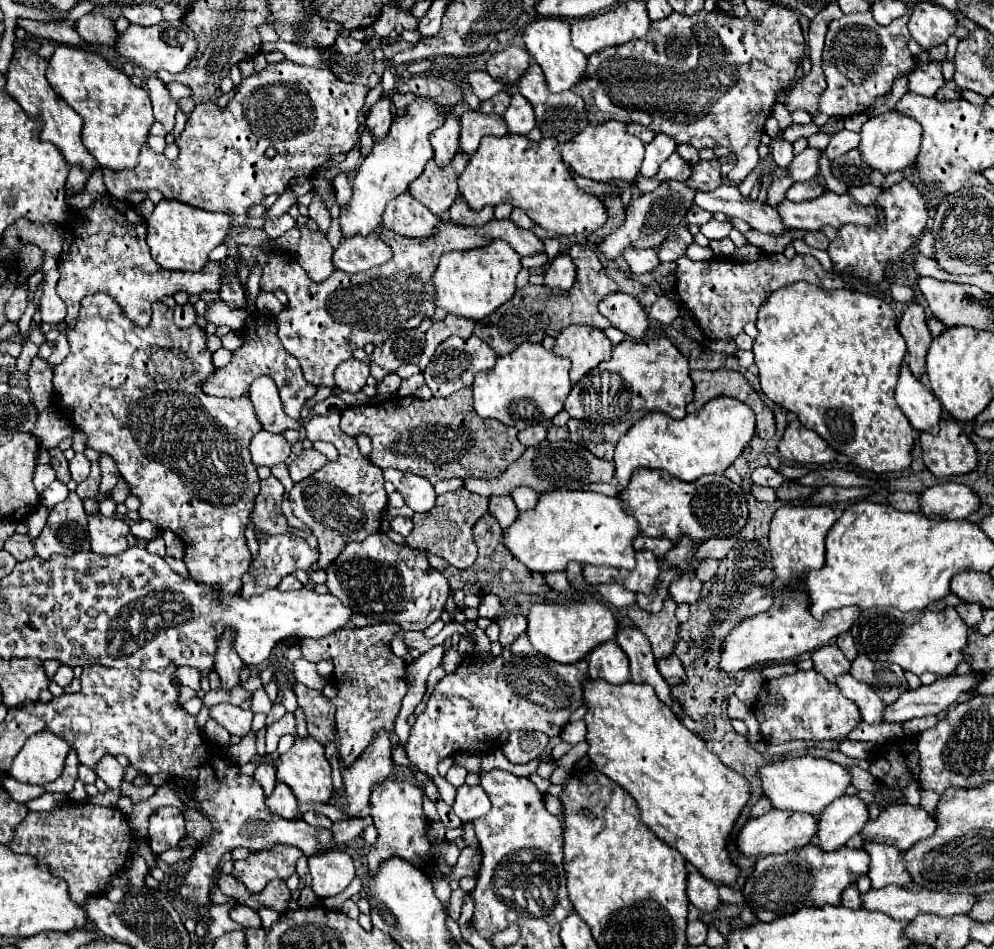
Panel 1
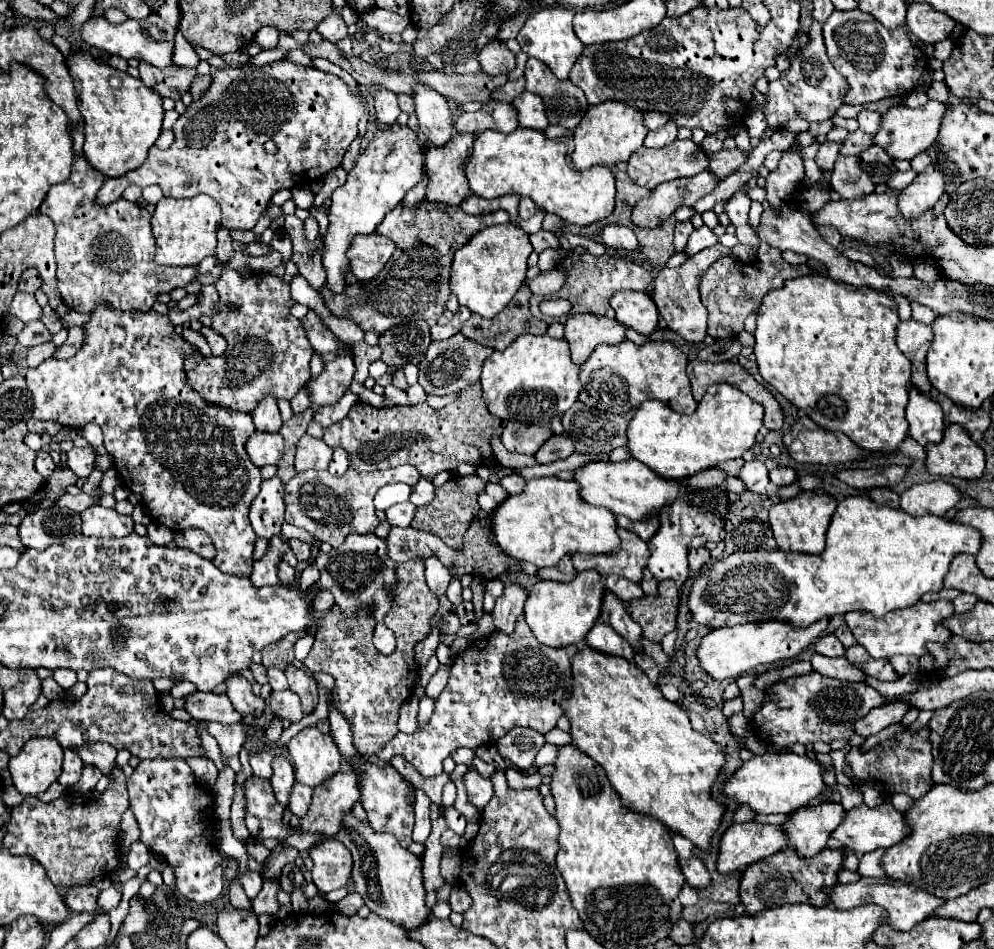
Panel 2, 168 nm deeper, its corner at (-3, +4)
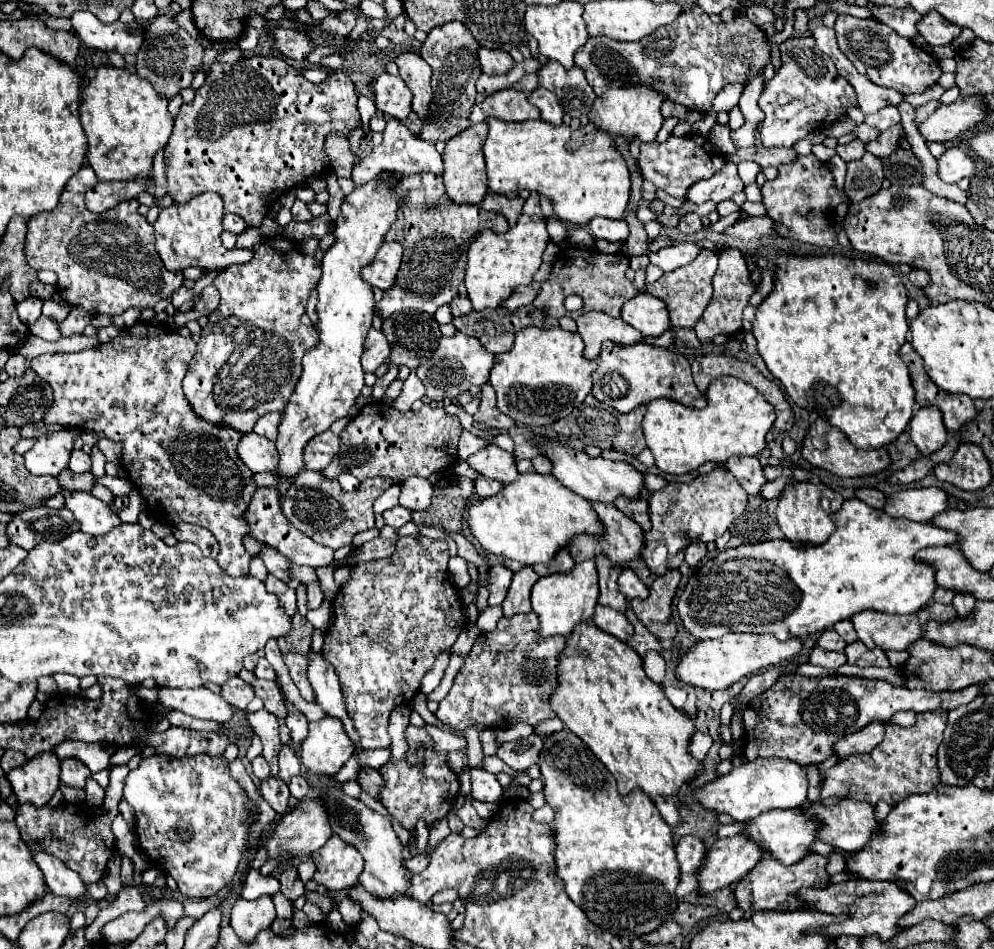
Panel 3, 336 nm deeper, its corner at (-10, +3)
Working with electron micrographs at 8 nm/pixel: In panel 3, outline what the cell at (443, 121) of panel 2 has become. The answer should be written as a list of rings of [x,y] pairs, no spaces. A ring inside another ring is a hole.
[[[402,52],[396,58],[396,66],[400,70],[400,78],[414,92],[412,110],[422,118],[422,114],[426,114],[428,104],[432,100],[432,90],[430,90],[432,68],[418,52]]]

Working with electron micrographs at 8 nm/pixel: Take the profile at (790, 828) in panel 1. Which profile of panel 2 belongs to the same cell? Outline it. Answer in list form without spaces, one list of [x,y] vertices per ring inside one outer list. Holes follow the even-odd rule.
[[[757,821],[733,823],[721,839],[717,869],[721,873],[745,869],[753,861],[779,853],[785,845],[787,833],[783,825],[765,825]]]

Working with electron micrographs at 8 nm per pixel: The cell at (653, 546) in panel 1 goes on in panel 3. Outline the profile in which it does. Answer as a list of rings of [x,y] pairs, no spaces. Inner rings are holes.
[[[618,496],[614,502],[628,518],[632,518],[636,524],[640,524],[640,528],[646,532],[650,530],[650,516],[648,516],[648,500],[642,496],[636,498],[626,498],[626,496]]]

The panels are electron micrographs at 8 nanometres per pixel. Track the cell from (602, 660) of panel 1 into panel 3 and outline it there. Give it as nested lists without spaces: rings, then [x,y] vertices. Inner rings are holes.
[[[598,604],[596,610],[594,610],[592,620],[594,620],[594,624],[596,624],[600,630],[616,636],[618,640],[626,640],[626,638],[632,634],[632,624],[630,624],[628,618],[624,616],[624,612],[614,610],[614,608],[610,608],[610,606]]]

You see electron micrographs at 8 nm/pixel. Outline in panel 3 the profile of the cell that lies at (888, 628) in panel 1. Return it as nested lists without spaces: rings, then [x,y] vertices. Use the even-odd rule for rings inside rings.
[[[932,604],[928,608],[922,608],[910,616],[892,616],[892,614],[884,614],[884,612],[876,612],[876,610],[862,610],[858,614],[854,614],[852,624],[858,632],[858,638],[870,646],[870,648],[882,648],[882,650],[906,650],[908,644],[916,642],[918,638],[922,638],[922,624],[926,624],[928,620],[942,620],[942,616],[948,614],[956,614],[954,606],[944,606],[944,604]]]

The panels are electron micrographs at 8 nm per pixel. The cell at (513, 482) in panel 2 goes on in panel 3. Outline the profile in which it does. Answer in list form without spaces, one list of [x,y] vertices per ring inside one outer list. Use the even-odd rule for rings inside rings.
[[[486,444],[480,452],[472,454],[466,460],[466,464],[472,470],[476,470],[478,474],[482,474],[486,478],[496,478],[500,482],[514,482],[514,478],[518,476],[512,454],[494,444]]]

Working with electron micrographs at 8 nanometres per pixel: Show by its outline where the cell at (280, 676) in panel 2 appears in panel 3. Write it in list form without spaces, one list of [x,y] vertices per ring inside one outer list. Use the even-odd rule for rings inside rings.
[[[266,658],[258,660],[258,664],[254,668],[254,674],[256,674],[256,678],[266,678],[266,680],[274,680],[276,678],[276,672],[274,672],[274,668],[270,666],[270,662]]]

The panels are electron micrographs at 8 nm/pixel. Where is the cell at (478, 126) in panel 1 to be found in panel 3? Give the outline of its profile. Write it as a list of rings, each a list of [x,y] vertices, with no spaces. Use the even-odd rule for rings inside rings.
[[[506,88],[486,96],[484,102],[476,104],[470,114],[470,120],[476,124],[476,122],[484,122],[488,116],[506,122],[524,122],[524,120],[540,118],[540,110],[528,102],[528,96],[524,92]]]

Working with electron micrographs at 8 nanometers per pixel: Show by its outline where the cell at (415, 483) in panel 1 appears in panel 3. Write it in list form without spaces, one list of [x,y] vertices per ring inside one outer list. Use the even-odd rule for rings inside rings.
[[[412,476],[406,482],[400,484],[402,494],[400,494],[400,506],[408,510],[426,510],[432,500],[432,484],[426,478]]]

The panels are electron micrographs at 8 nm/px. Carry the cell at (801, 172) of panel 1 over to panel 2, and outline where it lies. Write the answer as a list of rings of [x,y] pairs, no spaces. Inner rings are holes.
[[[825,141],[821,143],[817,155],[815,155],[815,163],[819,169],[823,171],[829,171],[833,169],[833,163],[837,159],[837,151],[839,151],[839,143],[831,143],[831,141]]]

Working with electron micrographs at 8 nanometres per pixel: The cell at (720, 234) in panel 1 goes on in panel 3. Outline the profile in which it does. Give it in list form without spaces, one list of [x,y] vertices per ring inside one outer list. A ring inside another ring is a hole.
[[[678,242],[674,246],[668,246],[668,248],[662,248],[658,252],[652,252],[648,254],[650,262],[656,264],[658,268],[662,268],[662,272],[672,272],[680,266],[686,266],[690,264],[700,252],[700,246],[694,244],[694,242]]]

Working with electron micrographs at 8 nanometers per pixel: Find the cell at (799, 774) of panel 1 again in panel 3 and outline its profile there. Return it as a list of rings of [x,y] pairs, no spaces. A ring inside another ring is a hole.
[[[756,758],[754,762],[740,764],[732,768],[730,774],[704,784],[692,794],[692,798],[708,810],[728,814],[736,822],[744,822],[768,810],[790,810],[802,806],[802,802],[806,802],[806,790],[808,778],[802,766],[788,762],[786,758]]]

